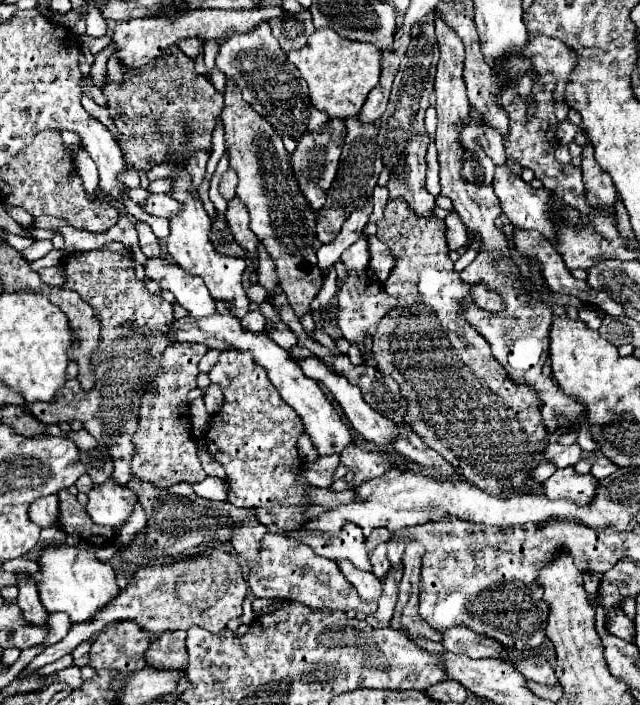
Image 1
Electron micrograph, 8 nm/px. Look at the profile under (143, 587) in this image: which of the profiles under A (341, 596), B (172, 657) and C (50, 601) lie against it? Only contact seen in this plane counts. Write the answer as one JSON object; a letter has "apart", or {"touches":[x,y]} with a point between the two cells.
{"A":{"touches":[247,583]},"B":{"touches":[170,630]},"C":{"touches":[97,611]}}

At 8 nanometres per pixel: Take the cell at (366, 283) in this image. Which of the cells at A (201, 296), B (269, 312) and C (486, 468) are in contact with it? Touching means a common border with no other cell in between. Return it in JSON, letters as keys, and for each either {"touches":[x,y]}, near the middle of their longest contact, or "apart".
{"A":"apart","B":"apart","C":{"touches":[388,311]}}

